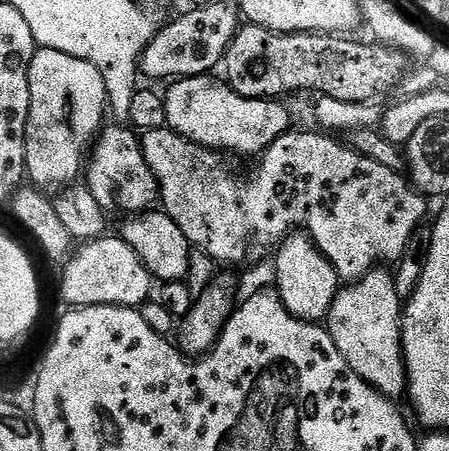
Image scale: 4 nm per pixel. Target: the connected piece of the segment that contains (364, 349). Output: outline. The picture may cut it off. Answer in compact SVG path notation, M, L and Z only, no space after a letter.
M375 268L358 281L343 285L324 319L336 348L340 348L340 356L348 360L352 372L391 400L407 393L406 361L402 355L403 309L404 300L397 295L393 273Z

